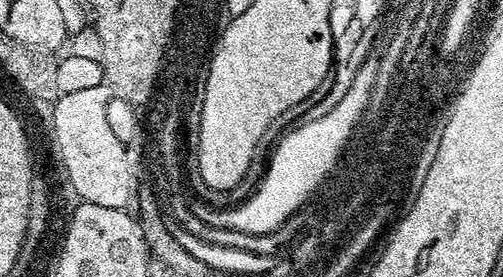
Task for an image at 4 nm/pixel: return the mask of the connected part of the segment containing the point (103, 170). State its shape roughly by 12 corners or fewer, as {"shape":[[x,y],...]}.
{"shape":[[104,84],[60,94],[54,127],[77,196],[130,207],[137,183]]}

